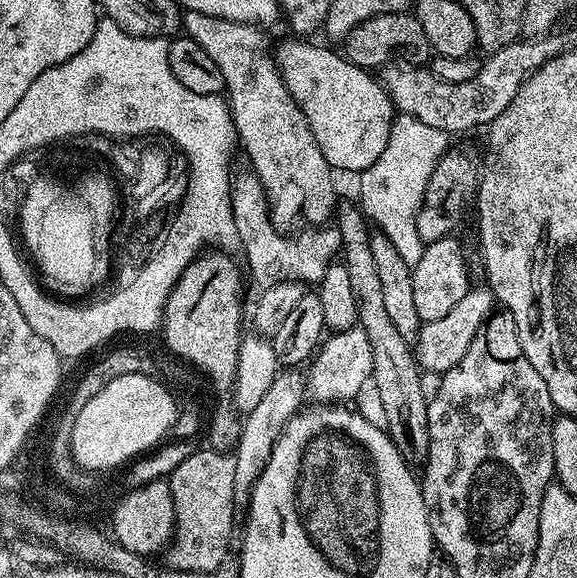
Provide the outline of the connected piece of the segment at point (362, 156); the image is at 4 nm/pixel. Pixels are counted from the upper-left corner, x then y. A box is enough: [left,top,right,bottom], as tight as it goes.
[274,36,394,175]

